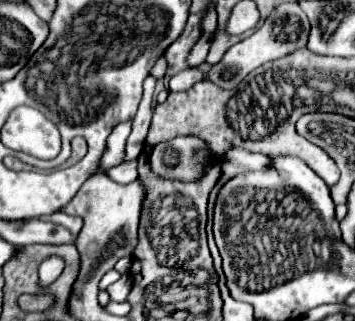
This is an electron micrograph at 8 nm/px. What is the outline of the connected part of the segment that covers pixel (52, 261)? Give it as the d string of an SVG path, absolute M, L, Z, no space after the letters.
M49 256L47 260L43 260L39 264L39 286L41 288L51 286L59 278L61 264L63 264L63 260L59 256Z

